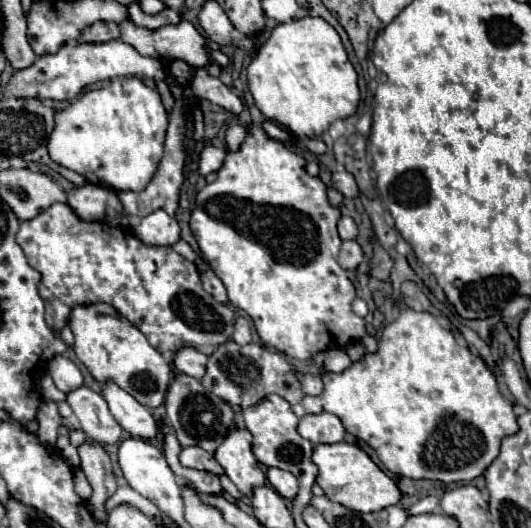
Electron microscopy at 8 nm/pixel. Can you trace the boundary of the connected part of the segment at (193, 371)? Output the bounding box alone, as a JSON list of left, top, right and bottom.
[175,348,207,378]

